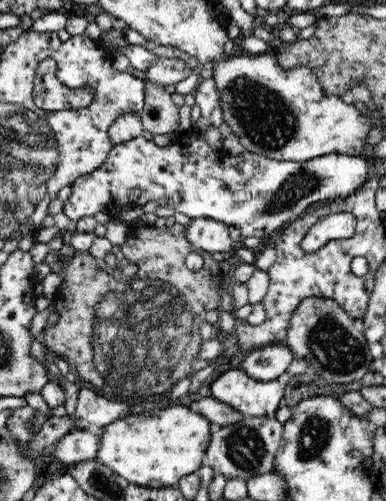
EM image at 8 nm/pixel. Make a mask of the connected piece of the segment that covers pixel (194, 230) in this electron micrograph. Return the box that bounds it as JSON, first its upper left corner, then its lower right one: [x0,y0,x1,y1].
[186,218,238,253]

